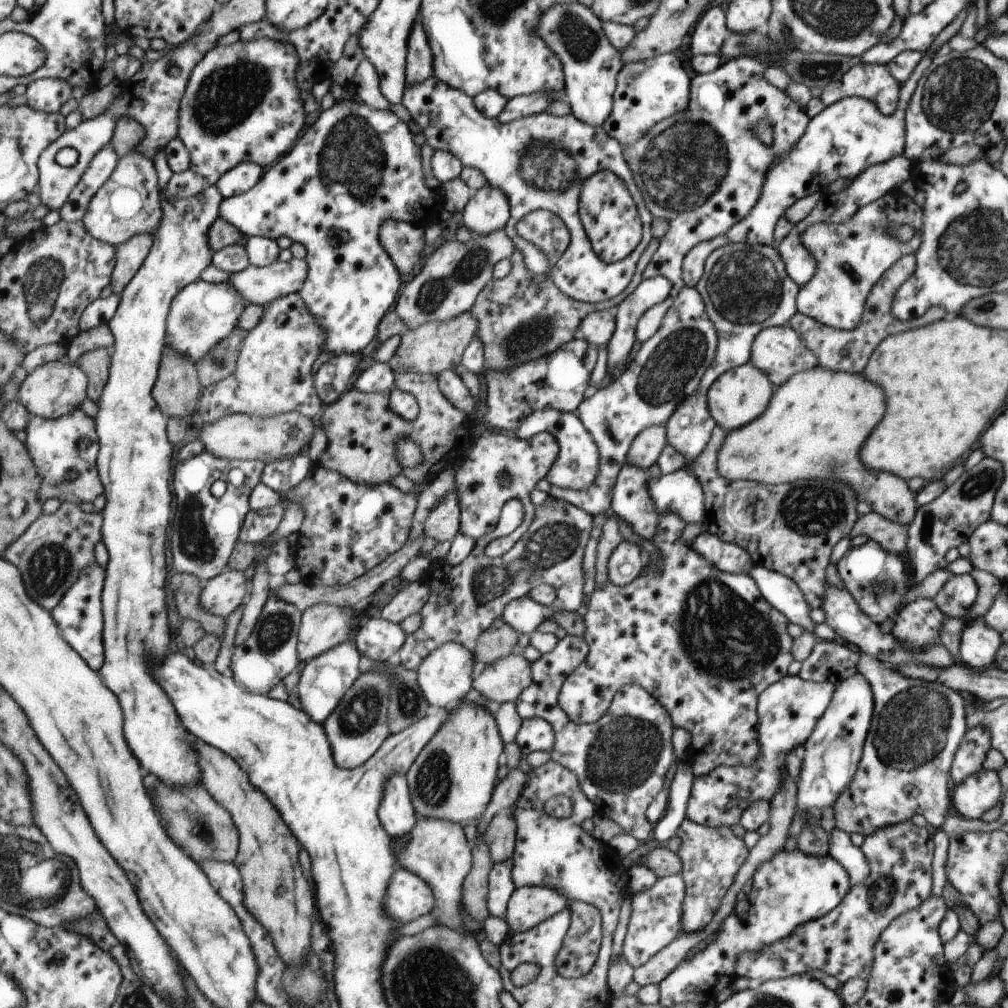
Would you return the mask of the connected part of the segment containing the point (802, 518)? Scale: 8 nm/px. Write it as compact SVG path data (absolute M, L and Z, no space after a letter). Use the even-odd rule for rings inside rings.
M716 426L712 432L703 454L693 463L687 463L671 446L665 445L656 459L656 466L661 475L673 473L679 467L689 467L700 483L705 493L705 532L714 535L725 543L735 544L746 551L753 565L763 566L765 569L783 574L793 580L799 591L804 595L807 605L811 609L819 609L826 592L825 569L830 558L831 548L847 537L859 514L856 511L858 505L858 491L853 490L847 482L832 479L807 479L779 485L763 485L755 481L727 481L720 478L716 472L716 453L720 443L726 436L725 431ZM751 505L753 516L743 516L745 508Z

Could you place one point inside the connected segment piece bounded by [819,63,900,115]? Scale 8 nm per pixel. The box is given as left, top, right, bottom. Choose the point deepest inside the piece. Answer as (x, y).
(872, 82)

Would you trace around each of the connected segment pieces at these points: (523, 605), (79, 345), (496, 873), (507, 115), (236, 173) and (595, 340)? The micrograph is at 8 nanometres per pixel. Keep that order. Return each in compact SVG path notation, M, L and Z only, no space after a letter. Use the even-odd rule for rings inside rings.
M520 597L508 604L499 618L511 626L516 634L529 635L546 619L546 609L529 598Z
M109 324L93 328L87 332L80 332L78 337L68 346L67 359L75 364L88 352L102 347L112 350L114 347L114 335Z
M504 859L493 862L489 873L489 895L486 907L489 909L489 915L503 920L506 914L506 903L511 894L514 893L514 884L510 880L510 871L512 870L512 860Z
M536 91L529 95L519 95L511 98L502 113L496 118L498 122L509 123L526 118L532 114L543 113L553 102L552 94L545 91Z
M253 162L244 163L225 174L216 186L224 199L229 199L247 193L253 186L258 185L266 170L267 168Z
M601 308L588 313L577 329L578 336L587 343L603 348L614 333L614 316L610 308Z

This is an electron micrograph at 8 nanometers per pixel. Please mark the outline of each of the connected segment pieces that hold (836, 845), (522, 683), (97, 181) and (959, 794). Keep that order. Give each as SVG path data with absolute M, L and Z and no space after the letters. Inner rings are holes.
M836 827L831 831L829 838L828 856L845 868L849 876L850 887L863 883L863 880L867 879L870 869L860 848L853 846L849 836Z
M517 652L511 654L511 657L478 668L473 675L471 687L483 700L497 706L509 703L509 700L517 700L531 684L529 661Z
M110 143L94 157L79 185L71 192L67 203L60 210L62 219L68 222L83 221L94 197L110 181L118 163L119 156Z
M982 768L980 772L955 785L955 812L965 819L980 819L996 802L1002 803L1003 793L998 777L994 771Z

